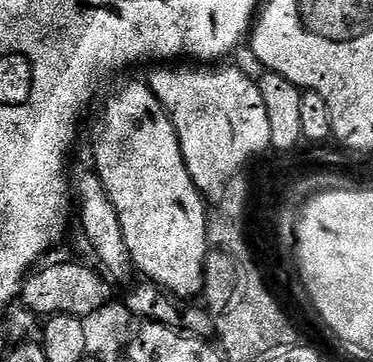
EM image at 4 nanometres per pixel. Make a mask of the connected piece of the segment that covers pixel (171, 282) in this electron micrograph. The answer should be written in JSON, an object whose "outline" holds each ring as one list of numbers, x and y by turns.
{"outline":[[147,84,124,86,105,104,104,115,97,120,92,130,92,158,96,161,95,172,117,210,133,267,140,269,148,277,145,279,149,283,163,288,177,299,196,298,201,293,203,264,209,252,210,235,208,214,204,211,205,199,192,183,174,124]]}

